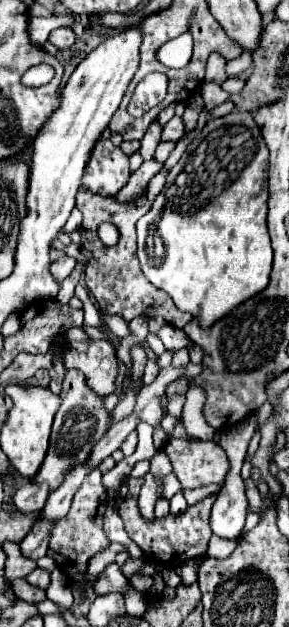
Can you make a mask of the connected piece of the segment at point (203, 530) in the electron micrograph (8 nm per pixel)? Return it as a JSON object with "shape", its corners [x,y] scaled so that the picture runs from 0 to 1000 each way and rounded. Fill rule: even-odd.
{"shape":[[[446,762],[412,778],[405,817],[433,836],[446,858],[502,880],[502,887],[516,893],[529,893],[529,900],[550,900],[550,903],[612,903],[647,890],[702,887],[716,880],[716,864],[737,852],[723,842],[723,817],[730,817],[730,807],[744,801],[744,791],[723,791],[702,801],[675,804],[668,810],[647,810],[647,817],[633,817],[626,823],[578,820],[578,826],[502,833],[474,813],[474,794],[481,794],[488,772],[495,772],[495,762],[467,762],[467,766]]]}

